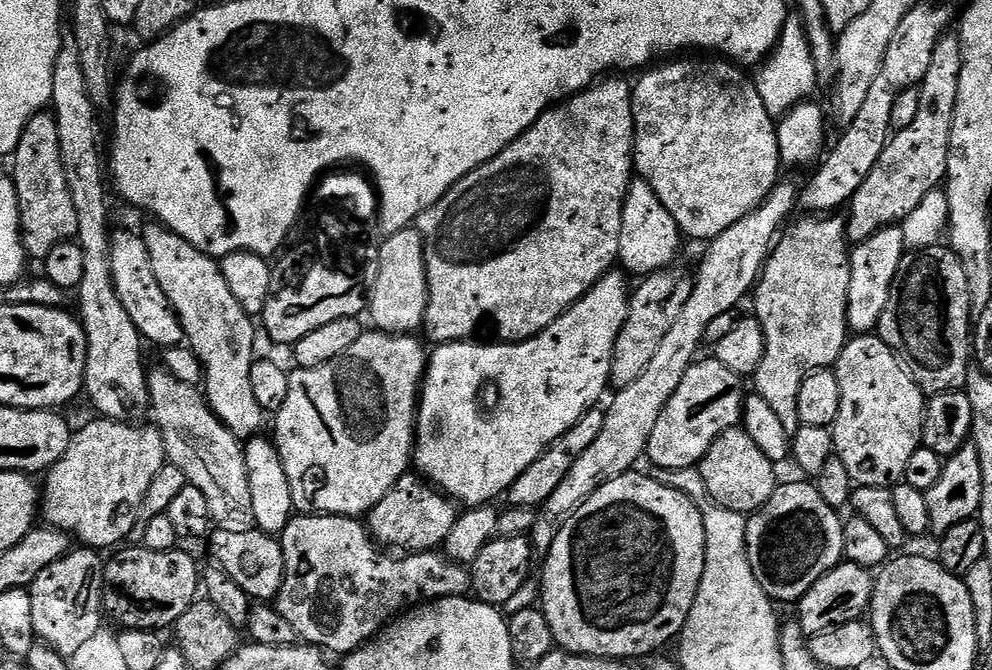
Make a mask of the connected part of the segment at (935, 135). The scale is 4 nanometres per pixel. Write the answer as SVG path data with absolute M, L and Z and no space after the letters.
M946 34L934 46L926 78L919 84L918 115L910 126L899 129L889 139L882 158L874 162L870 178L858 186L846 208L848 243L866 242L884 228L899 225L922 203L926 194L937 191L948 175L950 130L954 122L954 102L958 102L958 78L962 78L962 46L959 35Z

